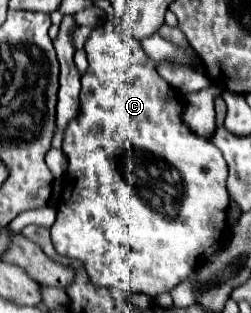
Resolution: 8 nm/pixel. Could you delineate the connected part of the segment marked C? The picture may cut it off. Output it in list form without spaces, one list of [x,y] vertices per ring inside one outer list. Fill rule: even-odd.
[[[104,23],[92,31],[92,41],[86,41],[84,49],[88,53],[88,69],[82,75],[80,115],[76,115],[76,119],[72,119],[72,123],[68,123],[64,131],[62,149],[68,157],[68,176],[64,181],[66,191],[62,191],[56,223],[52,225],[52,245],[58,251],[58,255],[80,261],[88,273],[90,283],[96,283],[98,287],[116,287],[124,293],[144,293],[144,295],[156,297],[158,293],[170,291],[174,285],[186,279],[190,271],[194,271],[200,263],[204,263],[208,255],[214,255],[216,251],[220,251],[226,245],[228,235],[224,233],[226,233],[226,219],[228,219],[226,217],[228,165],[224,163],[224,157],[220,155],[218,147],[214,147],[208,139],[194,135],[190,127],[182,121],[182,103],[178,99],[180,95],[174,93],[174,89],[158,75],[156,63],[144,53],[142,45],[136,39],[132,39],[126,33],[118,33],[110,23]],[[180,189],[184,191],[184,195],[180,201],[176,201],[176,195]]]

